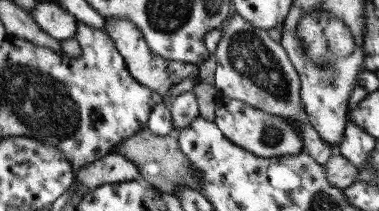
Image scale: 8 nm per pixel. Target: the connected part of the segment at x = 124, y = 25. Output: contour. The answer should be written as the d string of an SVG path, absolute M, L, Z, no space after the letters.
M103 17L103 20L105 20L103 31L115 42L115 48L117 48L119 54L123 56L125 67L127 67L127 71L135 81L148 87L151 91L155 91L155 93L158 93L160 96L165 93L169 85L177 84L177 82L185 78L191 78L196 82L199 81L196 64L171 61L163 59L160 55L151 53L149 47L147 47L147 43L145 43L143 35L139 33L137 27L135 27L131 21L119 19L119 17L109 17L109 19Z

